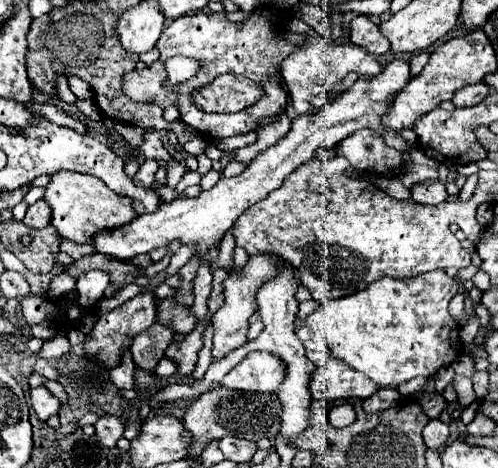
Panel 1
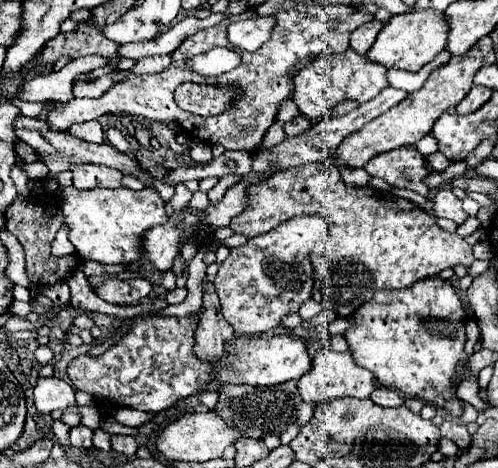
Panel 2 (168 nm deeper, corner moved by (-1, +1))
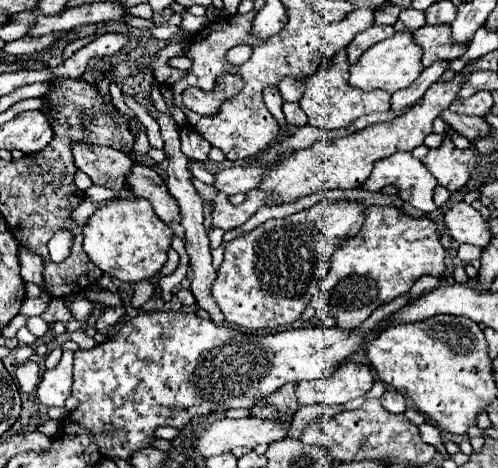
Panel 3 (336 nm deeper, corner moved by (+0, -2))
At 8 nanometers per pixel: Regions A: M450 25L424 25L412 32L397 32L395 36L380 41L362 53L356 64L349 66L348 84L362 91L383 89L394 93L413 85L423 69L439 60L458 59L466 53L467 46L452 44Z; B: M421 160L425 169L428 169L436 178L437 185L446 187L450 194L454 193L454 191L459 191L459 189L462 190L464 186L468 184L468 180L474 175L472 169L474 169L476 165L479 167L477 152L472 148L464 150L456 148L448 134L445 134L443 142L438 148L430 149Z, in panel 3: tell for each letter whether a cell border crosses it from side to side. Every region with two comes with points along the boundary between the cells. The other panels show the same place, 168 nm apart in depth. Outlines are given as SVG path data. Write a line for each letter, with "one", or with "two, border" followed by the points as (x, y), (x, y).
A: two, border (412, 32), (411, 39), (420, 48), (420, 65), (423, 68)
B: one

